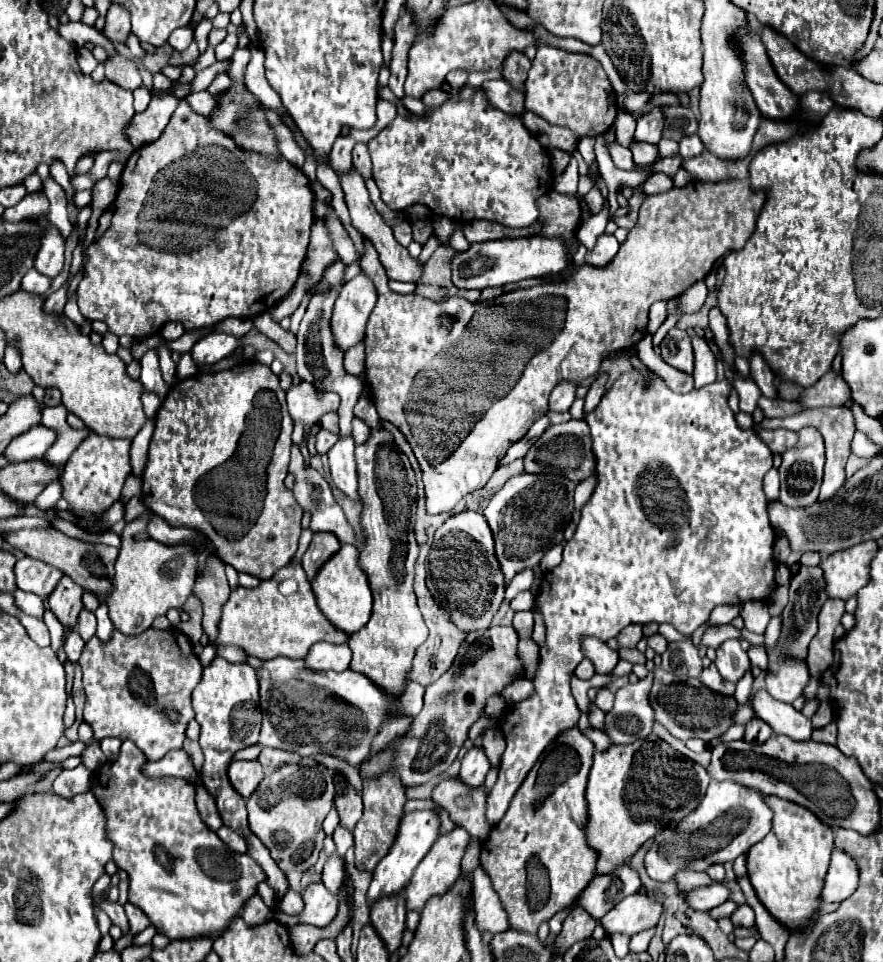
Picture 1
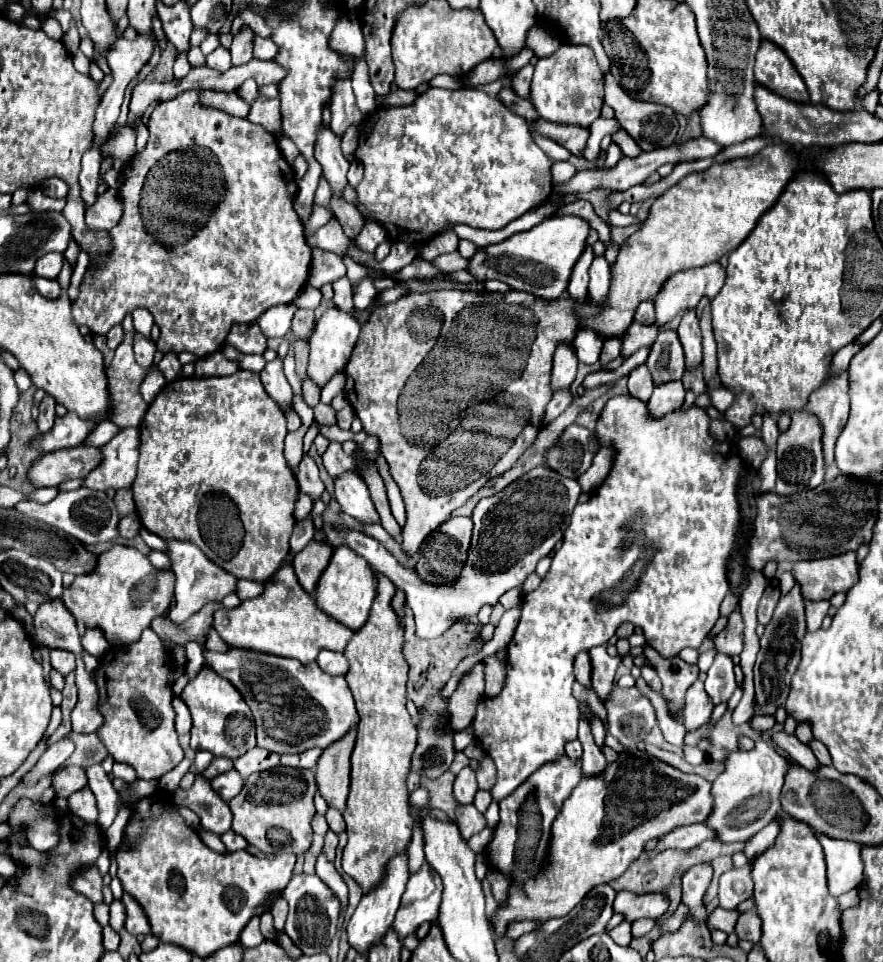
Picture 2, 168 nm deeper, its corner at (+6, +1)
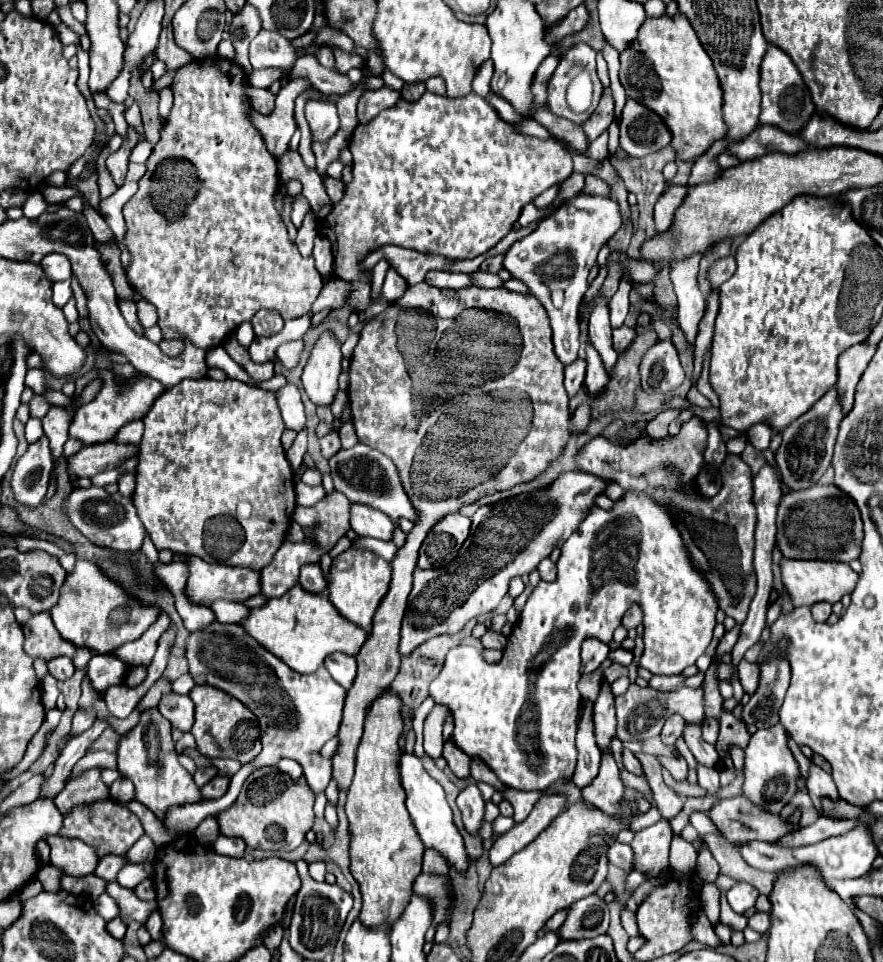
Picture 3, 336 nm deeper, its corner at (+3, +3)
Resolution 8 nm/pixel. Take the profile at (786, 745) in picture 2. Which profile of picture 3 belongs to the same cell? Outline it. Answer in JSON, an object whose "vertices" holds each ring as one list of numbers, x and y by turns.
{"vertices":[[810,762,810,770,808,770,808,780,806,780,806,788,810,792,812,804,814,808,822,814,822,806,820,806,820,798,822,796,830,796,830,798,838,798,836,792,836,784,832,780,832,776,828,772,824,772,820,766,816,766,814,762]]}

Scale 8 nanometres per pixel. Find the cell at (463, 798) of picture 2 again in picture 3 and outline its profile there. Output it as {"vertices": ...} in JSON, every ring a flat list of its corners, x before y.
{"vertices":[[468,784,458,800,456,800,460,812,462,812,462,820,464,820,464,826,470,834,478,834,478,826,480,822,484,820,484,798,482,798,482,792,478,790,476,784]]}

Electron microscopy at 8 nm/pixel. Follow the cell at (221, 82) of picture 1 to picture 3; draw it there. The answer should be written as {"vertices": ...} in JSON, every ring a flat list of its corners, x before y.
{"vertices":[[260,30,250,42,250,64,258,68,290,68,294,64,294,46,290,40,282,38,278,32]]}

